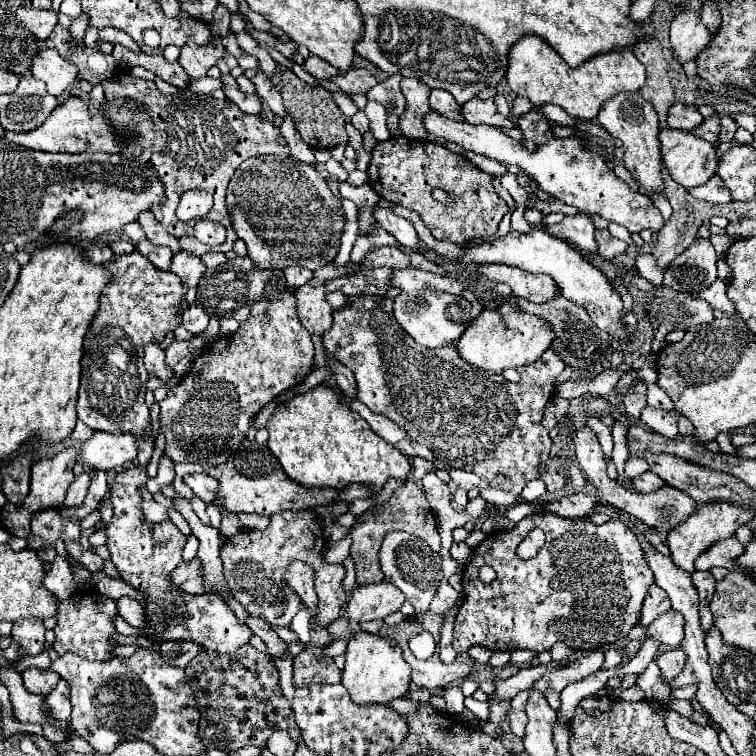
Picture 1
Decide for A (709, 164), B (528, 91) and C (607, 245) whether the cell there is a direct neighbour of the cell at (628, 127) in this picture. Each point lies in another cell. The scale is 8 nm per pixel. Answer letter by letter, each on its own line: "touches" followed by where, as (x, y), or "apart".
A: touches (660, 149)
B: touches (611, 98)
C: apart

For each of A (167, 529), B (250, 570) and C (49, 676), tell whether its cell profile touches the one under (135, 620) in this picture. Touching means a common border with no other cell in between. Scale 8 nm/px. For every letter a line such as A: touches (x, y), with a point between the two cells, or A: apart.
A: touches (146, 620)
B: apart
C: apart

